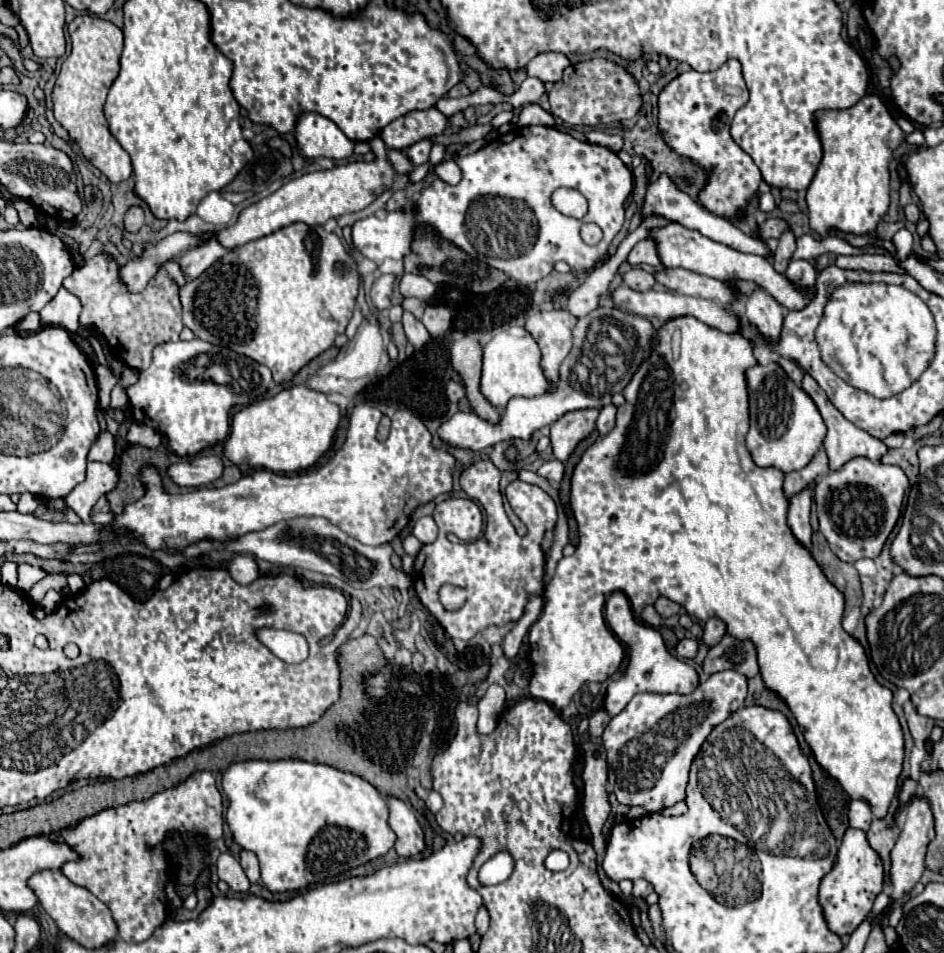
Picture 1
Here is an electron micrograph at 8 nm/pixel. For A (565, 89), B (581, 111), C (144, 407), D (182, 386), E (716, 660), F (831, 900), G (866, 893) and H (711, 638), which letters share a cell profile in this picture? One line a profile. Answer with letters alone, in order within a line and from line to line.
A B
C D
E
F G
H

